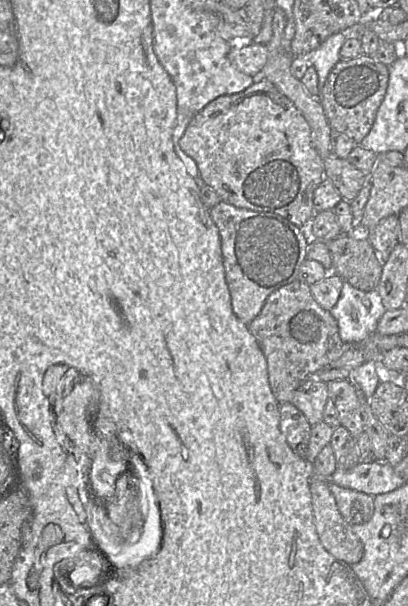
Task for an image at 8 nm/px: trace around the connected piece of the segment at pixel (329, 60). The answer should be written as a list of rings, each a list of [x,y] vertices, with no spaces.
[[[338,32],[329,36],[318,48],[302,56],[317,71],[319,93],[332,68],[341,60],[340,49],[347,39],[349,38],[344,33]]]

